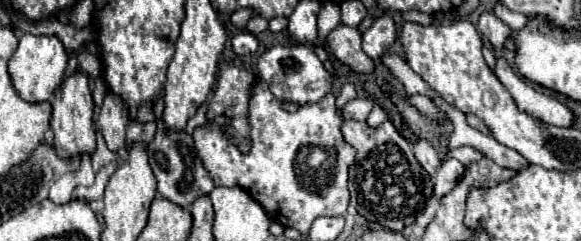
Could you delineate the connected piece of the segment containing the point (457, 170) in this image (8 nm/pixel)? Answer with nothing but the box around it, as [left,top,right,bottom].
[434,158,462,198]

